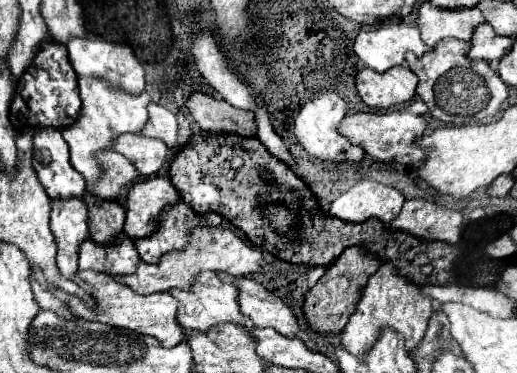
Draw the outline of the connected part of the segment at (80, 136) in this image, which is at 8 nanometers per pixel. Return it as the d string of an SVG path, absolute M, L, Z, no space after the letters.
M78 77L80 85L80 97L82 97L82 109L76 125L62 131L64 141L70 147L70 161L72 167L86 179L88 185L94 185L102 177L102 165L98 161L98 153L112 149L114 139L124 133L142 133L144 125L148 123L148 93L140 93L138 97L132 97L128 93L112 91L104 81L98 81L96 77Z

